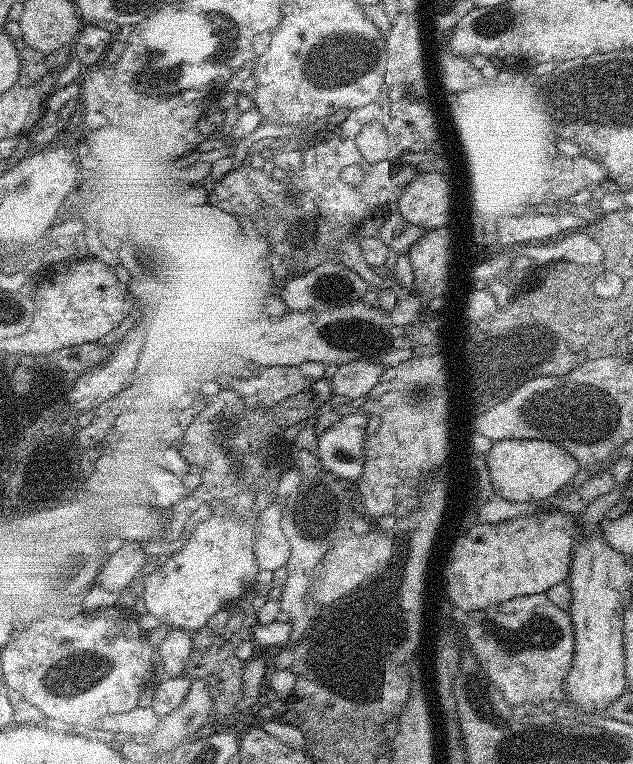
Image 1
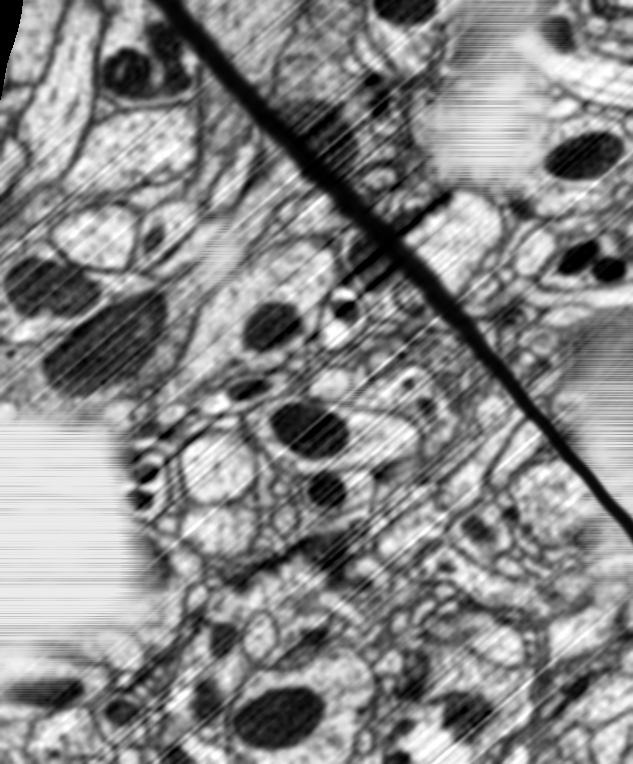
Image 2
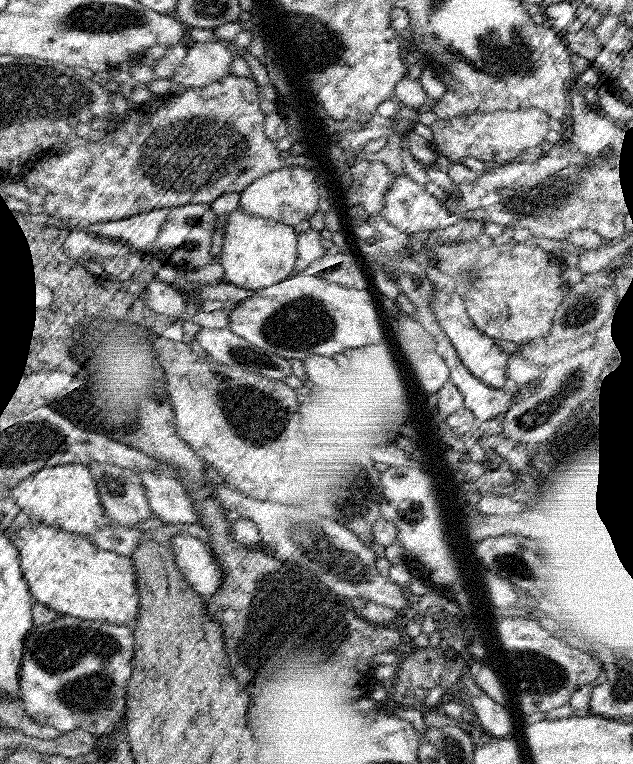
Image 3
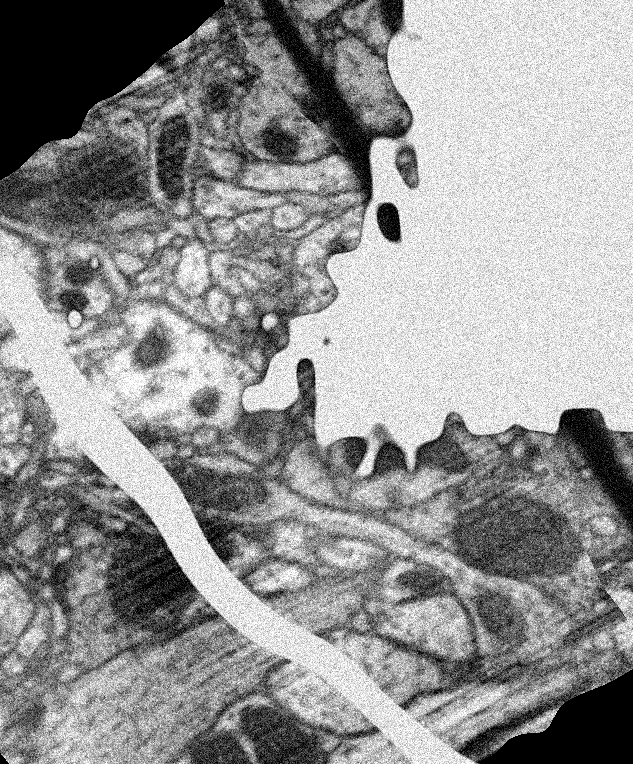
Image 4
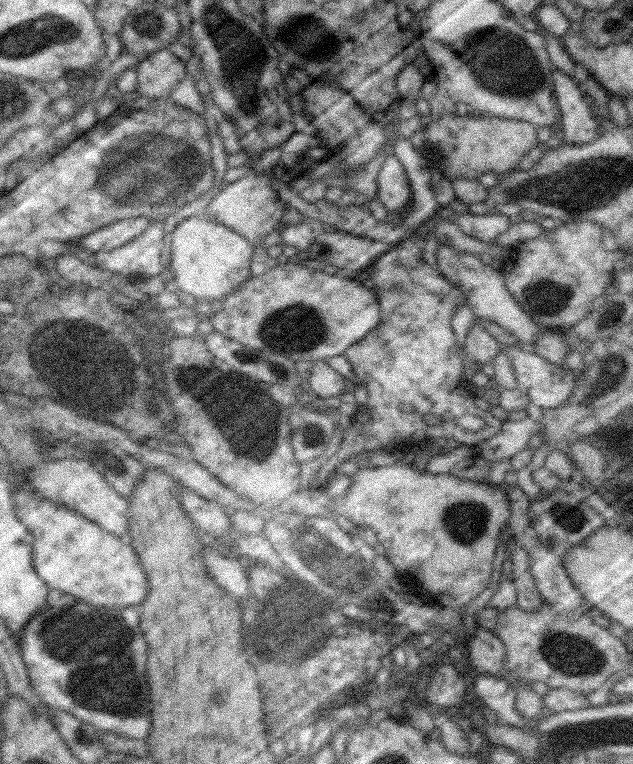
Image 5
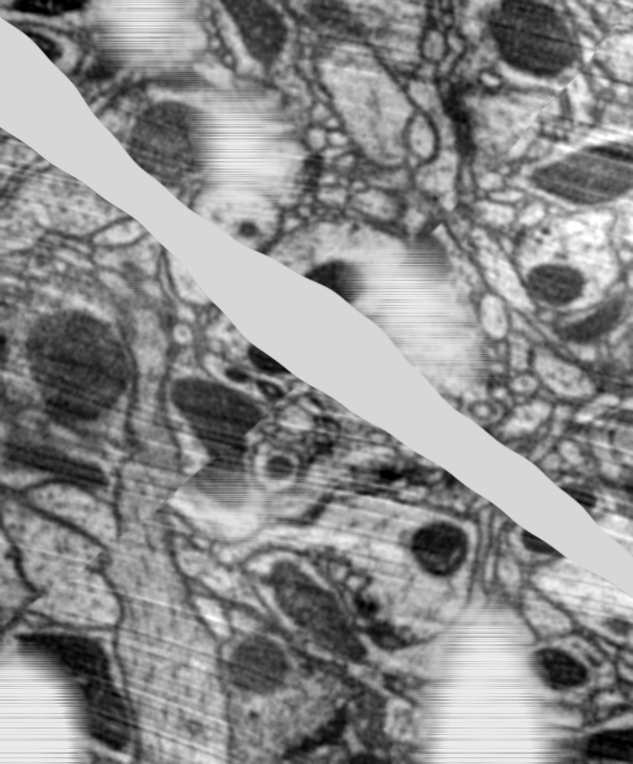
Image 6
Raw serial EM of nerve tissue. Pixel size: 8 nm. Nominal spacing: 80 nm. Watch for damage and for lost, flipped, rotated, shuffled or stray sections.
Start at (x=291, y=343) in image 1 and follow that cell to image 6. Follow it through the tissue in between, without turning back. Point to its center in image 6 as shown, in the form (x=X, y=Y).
(x=341, y=262)

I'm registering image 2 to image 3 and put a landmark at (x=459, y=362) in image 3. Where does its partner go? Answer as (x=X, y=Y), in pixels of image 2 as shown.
(x=514, y=430)

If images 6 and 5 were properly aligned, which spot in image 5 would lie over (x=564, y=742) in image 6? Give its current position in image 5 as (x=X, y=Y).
(x=578, y=728)

